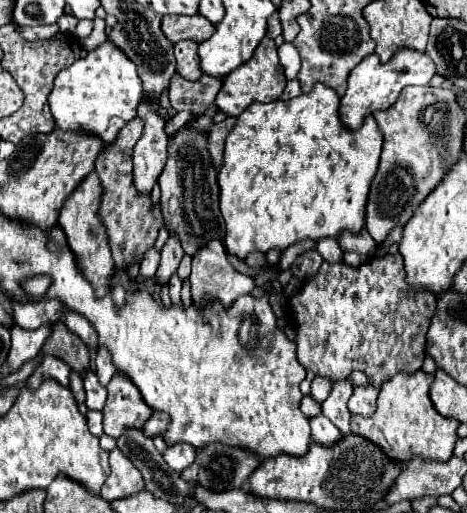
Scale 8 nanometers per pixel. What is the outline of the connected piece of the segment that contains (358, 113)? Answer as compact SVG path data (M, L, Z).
M400 48L386 64L378 60L376 54L368 54L348 76L348 90L340 100L340 116L342 122L350 128L356 130L360 128L362 120L366 114L372 114L374 110L386 110L390 108L398 92L408 86L408 84L420 84L420 86L430 86L430 80L436 76L436 64L426 52L418 52L414 48Z

